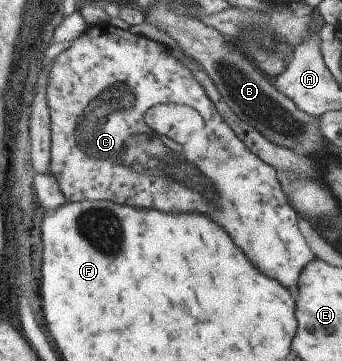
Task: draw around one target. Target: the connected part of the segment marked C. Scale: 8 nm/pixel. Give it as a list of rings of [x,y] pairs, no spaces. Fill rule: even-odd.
[[[108,22],[99,24],[98,26],[88,28],[88,30],[77,40],[60,53],[55,58],[55,64],[52,68],[50,79],[48,82],[48,103],[51,113],[51,128],[52,128],[52,157],[51,168],[54,175],[58,178],[62,191],[68,200],[86,201],[96,200],[99,201],[115,200],[119,204],[129,204],[129,206],[143,206],[143,208],[159,208],[163,212],[183,212],[183,214],[191,214],[191,212],[199,212],[205,216],[211,216],[214,222],[219,226],[223,226],[229,236],[233,238],[233,242],[243,248],[247,256],[253,260],[253,264],[259,264],[259,268],[263,268],[263,272],[269,272],[269,276],[275,276],[285,288],[296,293],[301,282],[301,276],[306,270],[307,266],[313,264],[316,260],[307,238],[303,236],[301,228],[297,228],[299,224],[299,214],[295,212],[295,208],[289,204],[289,198],[285,196],[281,182],[277,178],[277,170],[273,166],[263,161],[261,157],[254,154],[247,146],[246,142],[239,138],[238,133],[226,122],[226,118],[219,113],[215,102],[211,96],[207,94],[207,88],[203,88],[203,84],[195,78],[195,72],[185,66],[183,62],[179,61],[164,43],[149,39],[145,36],[134,35],[129,30],[121,30],[115,26],[111,26]],[[159,104],[181,104],[195,108],[203,118],[205,118],[206,130],[202,135],[192,136],[187,144],[179,144],[173,142],[171,136],[159,136],[155,134],[147,120],[145,120],[145,112],[151,110],[153,106]]]

